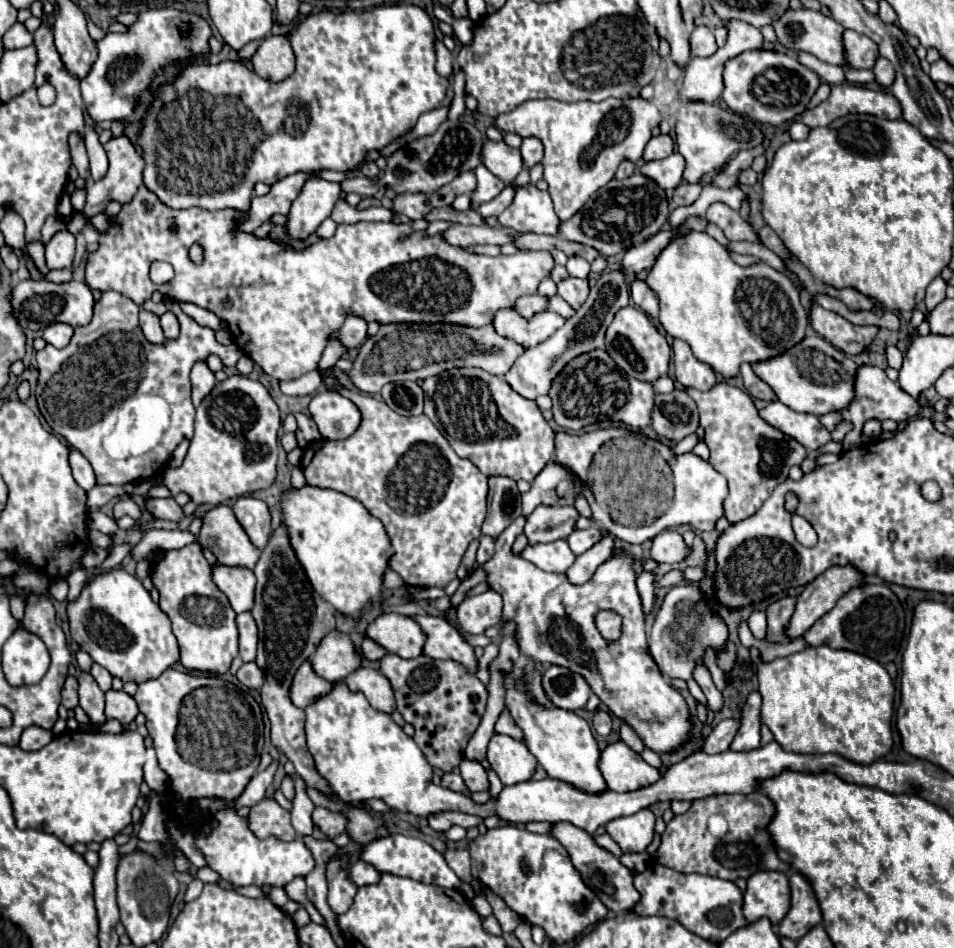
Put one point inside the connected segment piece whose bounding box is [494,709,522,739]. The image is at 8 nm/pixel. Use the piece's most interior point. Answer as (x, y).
(504, 724)

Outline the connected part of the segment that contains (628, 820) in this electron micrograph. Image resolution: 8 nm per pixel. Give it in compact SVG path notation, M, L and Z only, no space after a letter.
M642 809L628 817L618 817L606 823L606 831L620 845L622 853L646 851L654 837L654 815L650 809Z

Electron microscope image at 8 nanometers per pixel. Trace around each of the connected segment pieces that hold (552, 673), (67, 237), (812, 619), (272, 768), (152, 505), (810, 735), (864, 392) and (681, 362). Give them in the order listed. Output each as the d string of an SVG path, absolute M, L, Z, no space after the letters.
M550 665L544 671L542 687L546 697L552 701L552 705L568 711L582 709L592 693L588 683L580 675L558 665Z
M58 231L46 243L46 265L48 269L66 269L74 261L74 235L68 231Z
M830 567L808 583L796 599L796 609L786 625L784 633L788 639L804 635L822 615L826 615L836 601L852 587L858 587L862 573L854 567Z
M273 761L267 769L260 771L260 773L256 773L256 775L252 777L252 781L248 783L248 787L244 789L242 797L240 797L238 801L234 801L232 805L234 805L234 807L244 807L244 805L252 807L252 805L256 805L258 801L262 801L264 795L266 795L268 785L272 784L278 765L278 761Z
M146 497L144 499L144 507L146 511L156 517L156 519L170 519L170 521L180 521L182 515L182 507L176 505L176 501L172 497L168 499L154 499L154 497Z
M828 645L806 647L782 659L758 665L758 681L762 695L762 721L770 727L784 749L794 753L836 753L854 763L868 765L884 757L892 749L892 713L896 687L888 671L870 657L848 649L832 649Z
M858 365L858 369L856 369L856 381L854 381L854 399L850 401L848 407L842 409L842 417L848 419L848 421L852 421L854 427L862 429L862 425L868 419L878 419L878 421L884 421L884 419L908 421L910 417L918 415L918 409L920 409L918 401L912 399L908 393L904 393L898 387L898 383L890 381L880 367Z
M674 339L674 365L676 365L676 381L684 387L694 387L700 391L708 391L716 385L716 375L710 365L698 361L686 341Z

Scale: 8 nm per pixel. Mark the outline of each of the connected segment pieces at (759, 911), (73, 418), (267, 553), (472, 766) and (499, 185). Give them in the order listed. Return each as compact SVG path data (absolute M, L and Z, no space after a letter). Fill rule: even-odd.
M760 871L748 877L744 891L744 915L748 923L768 917L776 927L790 909L788 875L780 871Z
M104 291L100 301L96 301L94 305L92 323L86 327L76 327L68 347L56 349L52 345L46 345L42 351L36 353L38 383L34 393L38 399L40 413L44 415L46 423L52 427L54 433L62 435L74 449L78 449L90 461L98 485L124 485L132 481L158 477L158 473L166 465L164 461L170 459L172 451L184 439L190 439L194 433L194 405L190 399L188 379L192 365L200 359L206 361L210 353L216 353L224 365L236 365L236 361L242 357L242 351L234 343L218 343L214 331L198 325L188 315L184 315L176 301L172 301L172 313L180 321L180 337L176 341L166 341L166 345L158 347L148 343L142 335L142 329L138 325L138 305L122 293ZM158 395L160 413L152 407Z
M280 527L270 537L266 549L260 555L260 561L254 567L254 575L258 583L256 583L252 617L256 619L260 633L256 665L264 671L264 685L260 693L262 693L262 705L272 725L272 743L294 763L296 773L306 781L306 785L318 787L320 791L330 791L330 785L318 775L314 767L314 759L306 747L304 711L292 705L292 701L288 699L288 689L296 669L314 653L320 639L326 633L334 631L334 609L312 589L310 581L304 575L302 565L298 563L290 547L284 527Z
M462 759L460 773L470 791L490 791L490 781L486 775L486 769L478 761Z
M478 165L474 169L474 173L476 173L476 179L478 179L478 185L470 195L470 199L472 199L470 209L478 209L482 203L492 201L504 189L504 181L500 181L496 175L492 175L484 165Z

